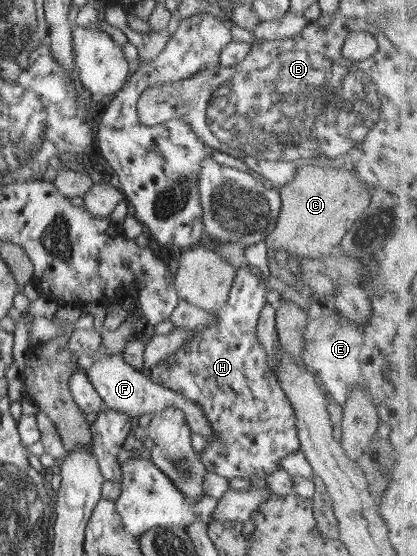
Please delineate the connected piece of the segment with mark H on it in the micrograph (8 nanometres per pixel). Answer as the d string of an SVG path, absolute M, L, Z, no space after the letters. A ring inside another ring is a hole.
M244 263L244 266L236 270L228 301L216 311L215 321L202 330L190 331L183 348L163 359L161 363L164 366L154 366L150 379L157 384L164 383L165 388L169 387L198 405L212 424L217 439L207 441L208 446L201 453L201 462L206 471L224 476L228 481L230 478L250 481L252 475L265 479L268 473L280 469L278 462L299 449L301 443L297 436L295 411L279 386L276 375L267 366L266 350L262 347L259 336L256 336L255 325L267 303L266 296L270 288L261 277L252 273L250 265Z

